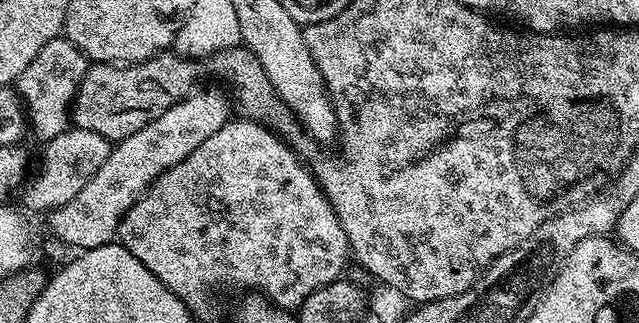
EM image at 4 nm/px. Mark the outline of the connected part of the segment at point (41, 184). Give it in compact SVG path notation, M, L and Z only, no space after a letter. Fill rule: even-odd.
M70 127L62 135L50 139L43 146L44 154L40 157L40 166L25 180L22 186L24 201L32 209L51 211L70 203L90 179L94 179L98 167L110 159L113 142L108 141L98 131L86 131ZM36 173L36 174L35 174Z

